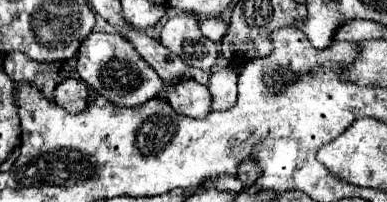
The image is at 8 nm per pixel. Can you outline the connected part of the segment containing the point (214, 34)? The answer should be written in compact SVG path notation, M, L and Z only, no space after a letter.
M203 19L201 21L201 31L207 39L211 41L219 41L223 35L227 35L227 27L229 23L225 19Z

